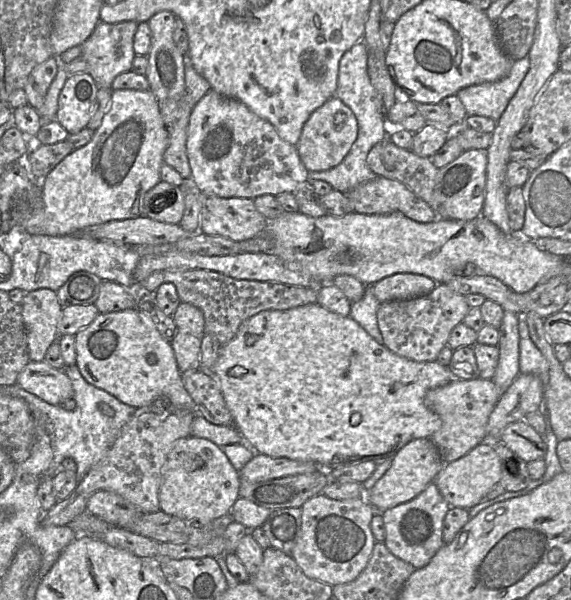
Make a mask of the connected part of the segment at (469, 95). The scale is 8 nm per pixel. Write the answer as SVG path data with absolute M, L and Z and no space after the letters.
M529 59L513 61L509 74L496 82L471 85L457 92L467 115L499 120L529 70Z

